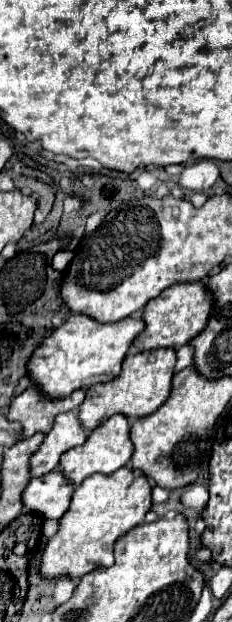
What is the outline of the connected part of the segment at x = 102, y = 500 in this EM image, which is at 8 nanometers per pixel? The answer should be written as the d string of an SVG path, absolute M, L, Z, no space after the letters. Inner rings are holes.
M120 468L114 474L92 474L72 494L68 512L60 518L58 532L46 542L40 556L38 572L44 580L68 576L72 580L92 572L92 568L108 566L114 560L114 542L144 522L146 512L152 506L152 486L146 476L136 476L128 468Z

